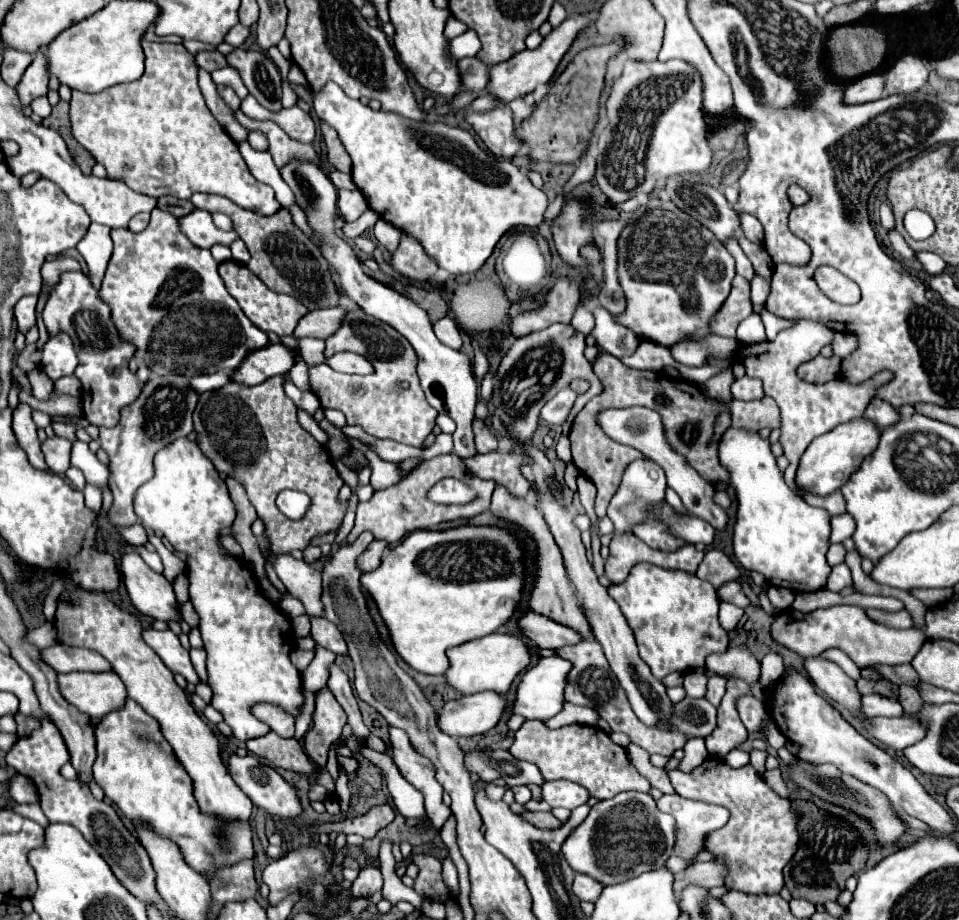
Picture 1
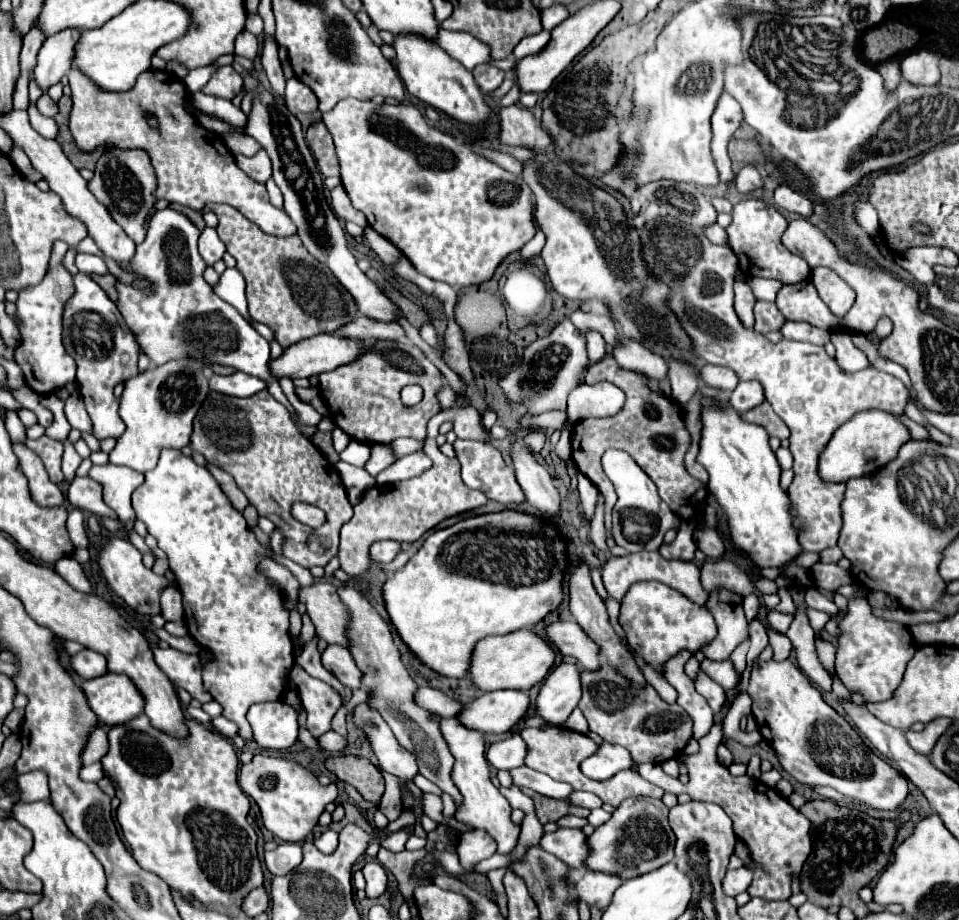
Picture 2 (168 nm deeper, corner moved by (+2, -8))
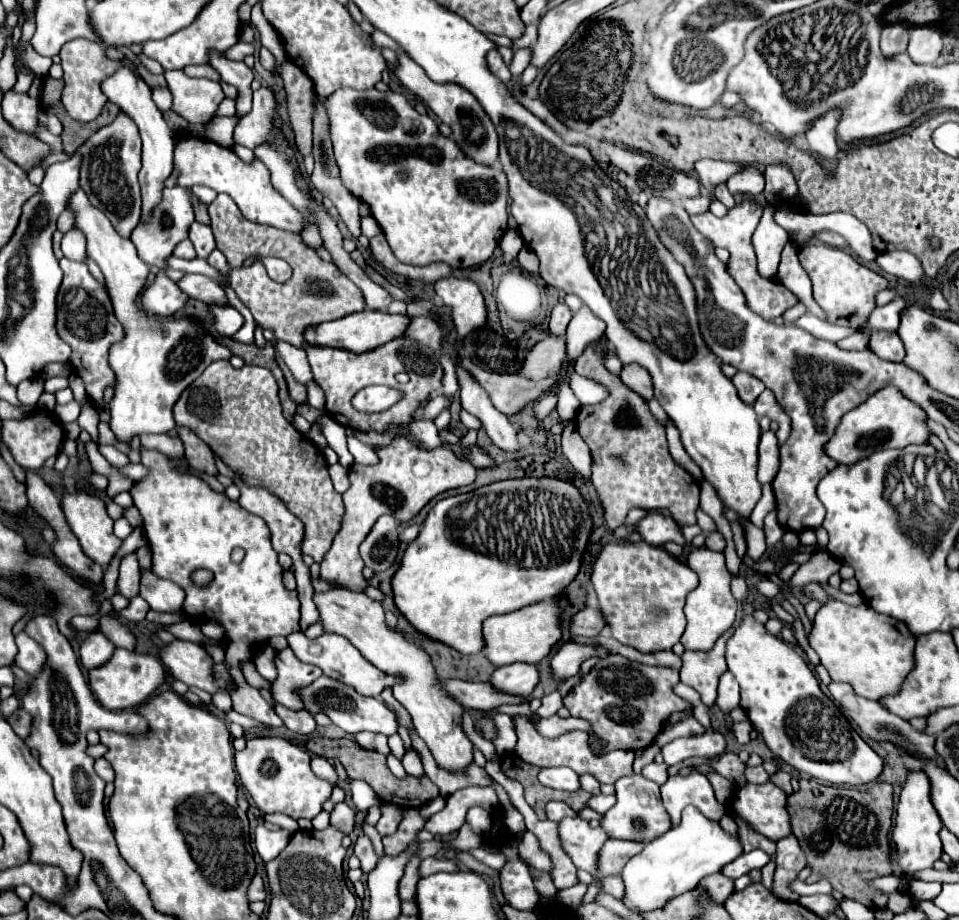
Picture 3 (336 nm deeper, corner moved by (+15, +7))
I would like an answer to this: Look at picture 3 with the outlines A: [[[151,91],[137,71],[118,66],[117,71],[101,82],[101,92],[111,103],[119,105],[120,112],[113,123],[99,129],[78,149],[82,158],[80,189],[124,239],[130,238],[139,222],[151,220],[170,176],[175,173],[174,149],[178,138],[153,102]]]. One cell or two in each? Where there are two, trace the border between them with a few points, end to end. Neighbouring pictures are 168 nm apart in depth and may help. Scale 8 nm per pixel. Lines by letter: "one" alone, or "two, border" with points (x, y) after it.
A: two, border (120, 110), (135, 122), (141, 140), (141, 166), (137, 173), (140, 221)

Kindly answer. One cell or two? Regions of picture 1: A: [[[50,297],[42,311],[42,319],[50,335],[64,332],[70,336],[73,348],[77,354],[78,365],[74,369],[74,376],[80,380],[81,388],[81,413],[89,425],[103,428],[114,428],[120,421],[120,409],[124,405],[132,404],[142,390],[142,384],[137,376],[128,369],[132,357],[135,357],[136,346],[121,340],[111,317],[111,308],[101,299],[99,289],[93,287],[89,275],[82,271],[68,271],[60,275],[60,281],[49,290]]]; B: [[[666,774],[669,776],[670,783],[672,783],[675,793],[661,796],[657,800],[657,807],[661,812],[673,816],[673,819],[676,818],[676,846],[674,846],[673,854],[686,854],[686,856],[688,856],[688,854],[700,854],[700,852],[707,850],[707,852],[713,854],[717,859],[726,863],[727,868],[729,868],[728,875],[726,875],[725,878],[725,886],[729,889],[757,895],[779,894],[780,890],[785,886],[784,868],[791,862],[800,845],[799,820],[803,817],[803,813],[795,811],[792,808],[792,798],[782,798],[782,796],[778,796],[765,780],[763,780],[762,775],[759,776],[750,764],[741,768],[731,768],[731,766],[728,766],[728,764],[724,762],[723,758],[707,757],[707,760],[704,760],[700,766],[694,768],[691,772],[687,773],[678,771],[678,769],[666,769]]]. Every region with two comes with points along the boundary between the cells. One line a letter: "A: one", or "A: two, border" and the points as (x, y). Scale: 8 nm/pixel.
A: one
B: two, border (675, 793), (722, 805), (729, 812), (725, 824), (715, 829), (704, 840), (706, 849)

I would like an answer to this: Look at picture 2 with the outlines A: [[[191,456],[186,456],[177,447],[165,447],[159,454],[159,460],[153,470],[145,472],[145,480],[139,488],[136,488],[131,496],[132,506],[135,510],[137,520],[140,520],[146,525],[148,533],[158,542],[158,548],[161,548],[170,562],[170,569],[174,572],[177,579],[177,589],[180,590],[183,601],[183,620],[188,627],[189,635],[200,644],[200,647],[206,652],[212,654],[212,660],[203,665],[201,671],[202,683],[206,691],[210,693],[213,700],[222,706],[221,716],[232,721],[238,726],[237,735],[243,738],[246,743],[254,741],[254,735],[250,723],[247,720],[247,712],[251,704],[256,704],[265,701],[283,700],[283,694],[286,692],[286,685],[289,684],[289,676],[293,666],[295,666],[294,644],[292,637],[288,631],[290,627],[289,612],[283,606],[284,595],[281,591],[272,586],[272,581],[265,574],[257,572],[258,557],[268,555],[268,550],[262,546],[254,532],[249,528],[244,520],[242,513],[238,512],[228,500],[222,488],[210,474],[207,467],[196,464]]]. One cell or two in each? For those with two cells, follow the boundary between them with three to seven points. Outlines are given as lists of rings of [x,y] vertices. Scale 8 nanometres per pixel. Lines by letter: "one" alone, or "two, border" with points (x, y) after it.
A: one

